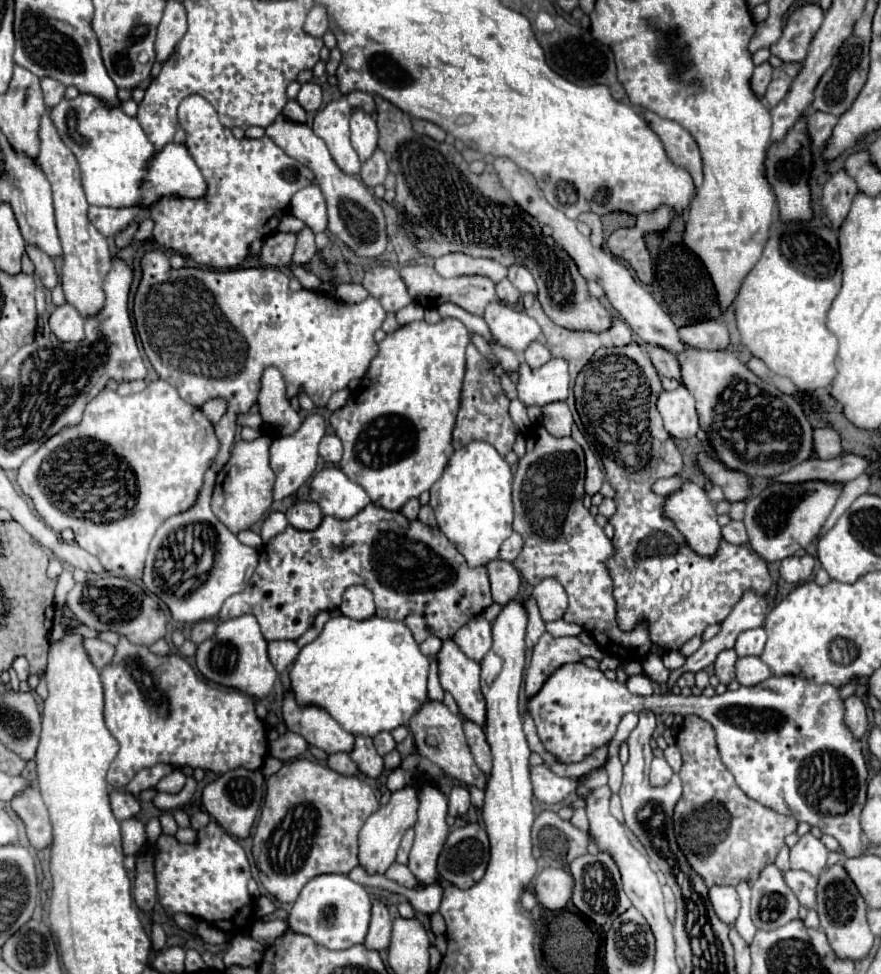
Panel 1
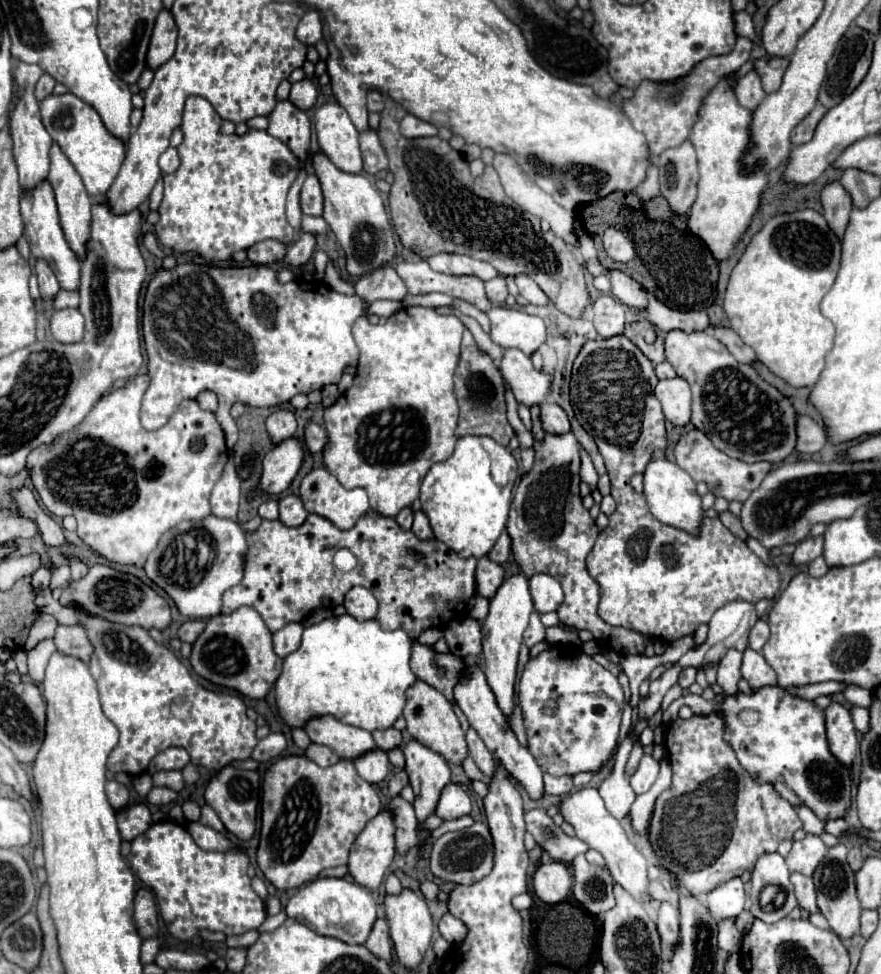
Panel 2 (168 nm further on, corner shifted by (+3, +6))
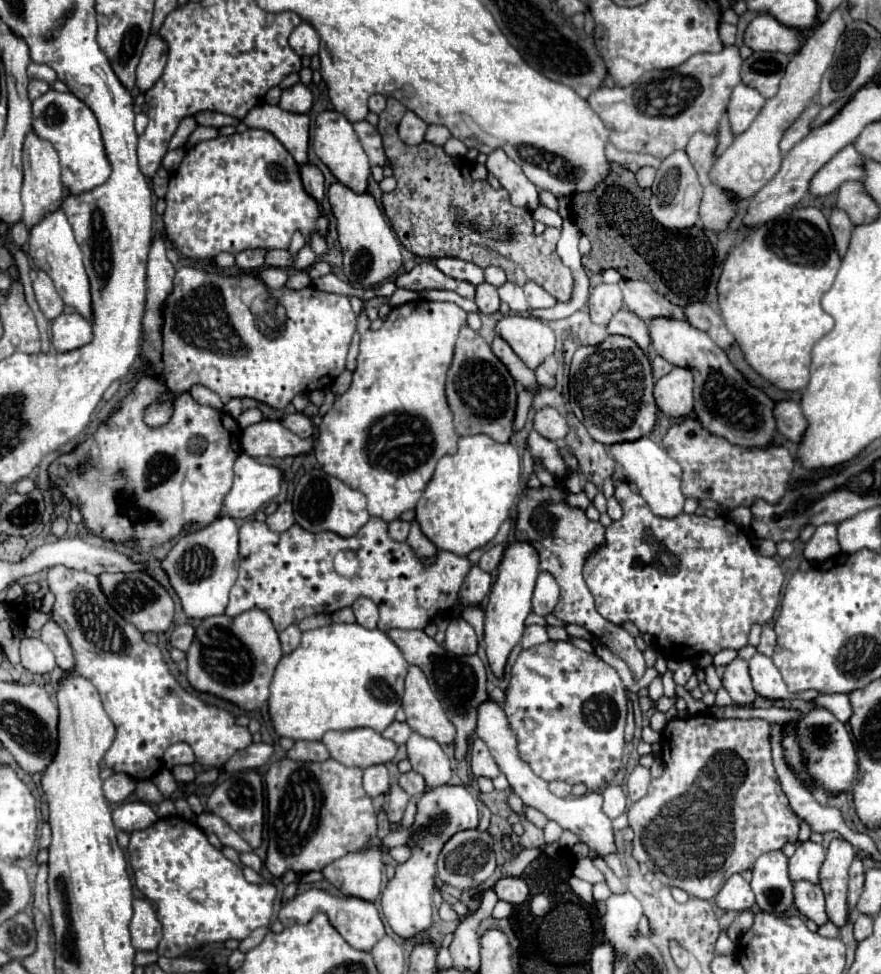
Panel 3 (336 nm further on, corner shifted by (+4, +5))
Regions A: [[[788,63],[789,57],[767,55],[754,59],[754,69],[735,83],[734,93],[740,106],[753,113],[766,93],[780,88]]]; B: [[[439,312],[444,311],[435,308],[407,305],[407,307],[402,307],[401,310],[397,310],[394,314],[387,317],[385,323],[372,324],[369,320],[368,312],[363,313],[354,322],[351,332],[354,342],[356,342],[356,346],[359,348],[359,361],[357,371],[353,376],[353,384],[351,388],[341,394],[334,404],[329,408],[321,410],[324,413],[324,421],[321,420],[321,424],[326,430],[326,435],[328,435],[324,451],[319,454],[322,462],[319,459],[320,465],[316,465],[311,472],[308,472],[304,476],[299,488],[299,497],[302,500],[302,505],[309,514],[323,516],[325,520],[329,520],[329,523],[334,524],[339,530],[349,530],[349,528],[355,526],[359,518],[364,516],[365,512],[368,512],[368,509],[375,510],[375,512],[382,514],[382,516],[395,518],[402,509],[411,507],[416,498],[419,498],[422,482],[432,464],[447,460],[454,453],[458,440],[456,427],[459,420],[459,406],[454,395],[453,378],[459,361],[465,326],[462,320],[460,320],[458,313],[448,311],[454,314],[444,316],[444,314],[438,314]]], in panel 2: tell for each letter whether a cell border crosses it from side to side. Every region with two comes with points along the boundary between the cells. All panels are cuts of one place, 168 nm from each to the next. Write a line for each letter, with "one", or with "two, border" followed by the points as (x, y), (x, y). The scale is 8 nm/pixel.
A: two, border (753, 71), (758, 74), (761, 87), (765, 93)
B: two, border (319, 465), (322, 465), (345, 487), (361, 487), (366, 492), (369, 508)

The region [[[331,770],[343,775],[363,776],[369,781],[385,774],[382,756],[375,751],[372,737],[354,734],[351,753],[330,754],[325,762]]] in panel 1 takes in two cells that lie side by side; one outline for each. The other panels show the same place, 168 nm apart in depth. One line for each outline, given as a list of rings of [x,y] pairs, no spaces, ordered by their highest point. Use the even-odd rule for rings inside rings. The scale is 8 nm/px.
[[[354,734],[354,745],[349,753],[363,778],[373,781],[379,774],[385,774],[382,756],[375,751],[372,737]]]
[[[348,752],[330,754],[325,764],[339,774],[361,776],[359,766],[356,766],[356,762],[353,762]]]

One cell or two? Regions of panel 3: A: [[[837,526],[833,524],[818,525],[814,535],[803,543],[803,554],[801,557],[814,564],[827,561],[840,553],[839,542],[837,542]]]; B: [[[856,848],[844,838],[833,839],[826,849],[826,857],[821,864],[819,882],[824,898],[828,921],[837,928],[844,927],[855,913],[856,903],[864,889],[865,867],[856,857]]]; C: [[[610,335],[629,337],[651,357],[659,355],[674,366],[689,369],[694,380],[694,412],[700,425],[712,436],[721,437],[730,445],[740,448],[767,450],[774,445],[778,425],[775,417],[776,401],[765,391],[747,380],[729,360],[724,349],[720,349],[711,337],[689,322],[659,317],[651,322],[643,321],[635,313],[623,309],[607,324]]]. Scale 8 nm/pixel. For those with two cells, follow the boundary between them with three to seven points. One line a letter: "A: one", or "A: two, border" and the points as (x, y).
A: one
B: two, border (856, 857), (850, 862), (847, 869), (847, 902), (851, 914)
C: two, border (650, 322), (650, 337), (651, 351)

